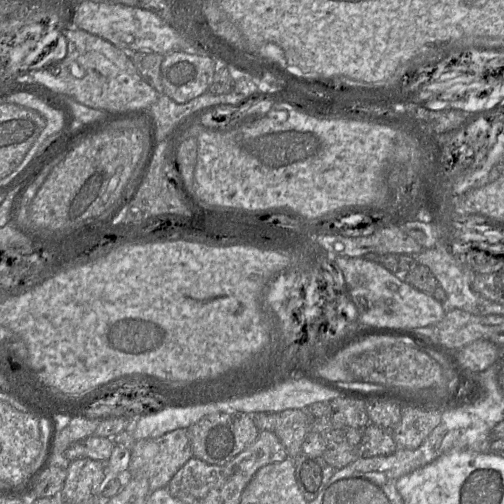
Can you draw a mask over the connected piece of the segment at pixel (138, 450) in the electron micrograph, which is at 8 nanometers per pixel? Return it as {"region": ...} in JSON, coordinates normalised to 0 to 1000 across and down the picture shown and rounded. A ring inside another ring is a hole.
{"region":[[[347,851],[317,867],[274,873],[260,893],[260,950],[292,950],[298,978],[329,968],[353,933],[383,907],[373,853]]]}

